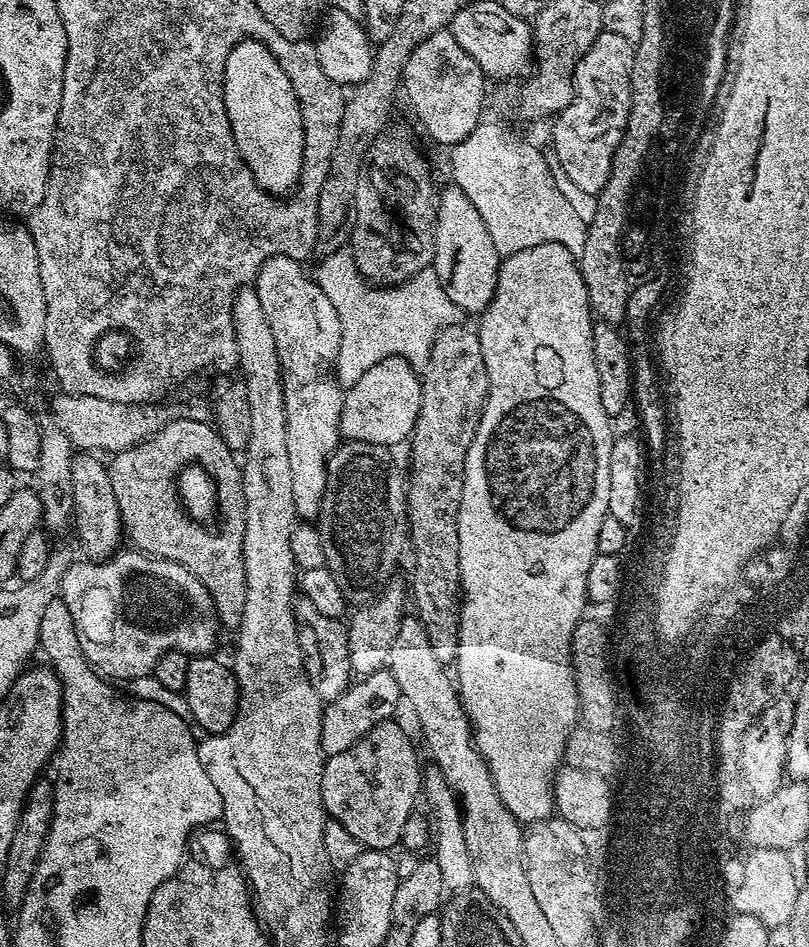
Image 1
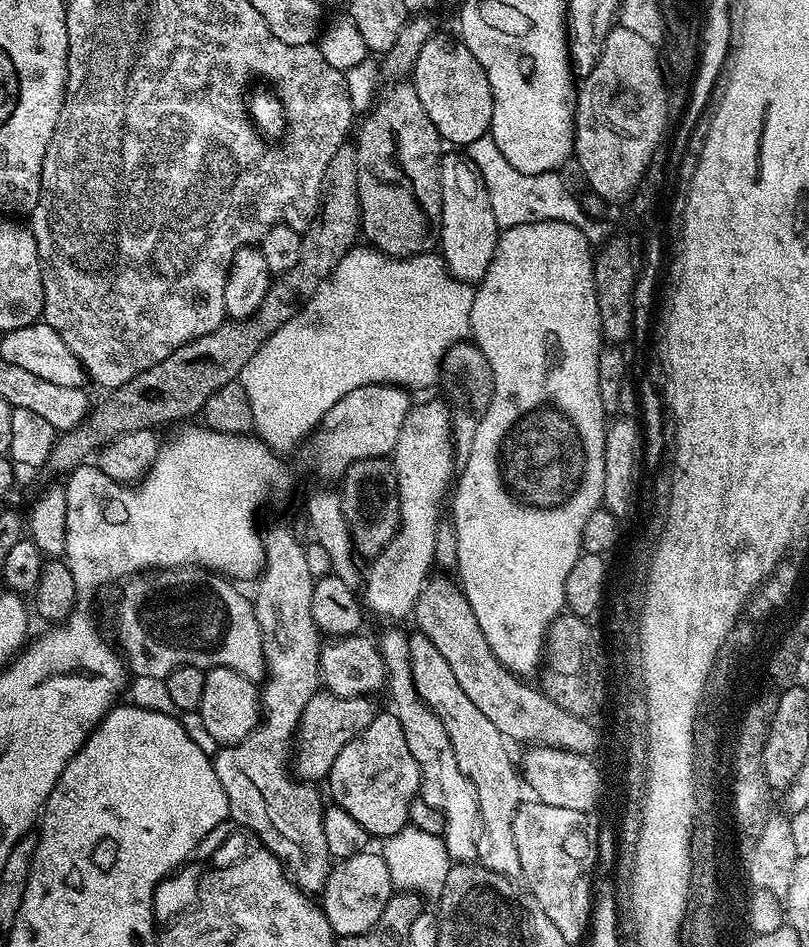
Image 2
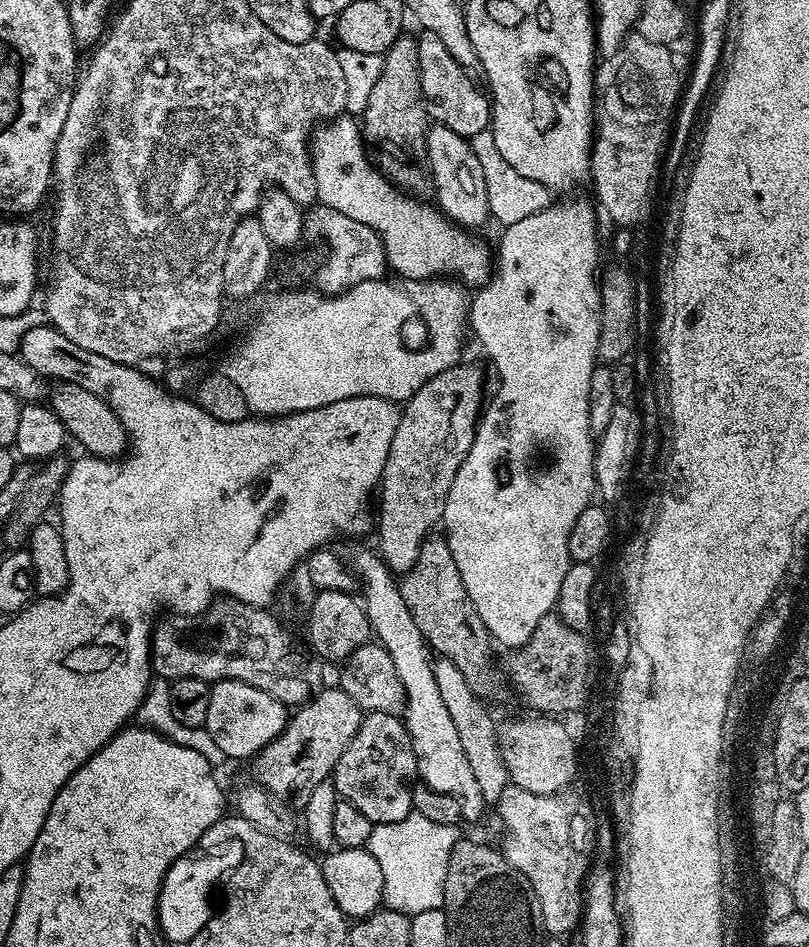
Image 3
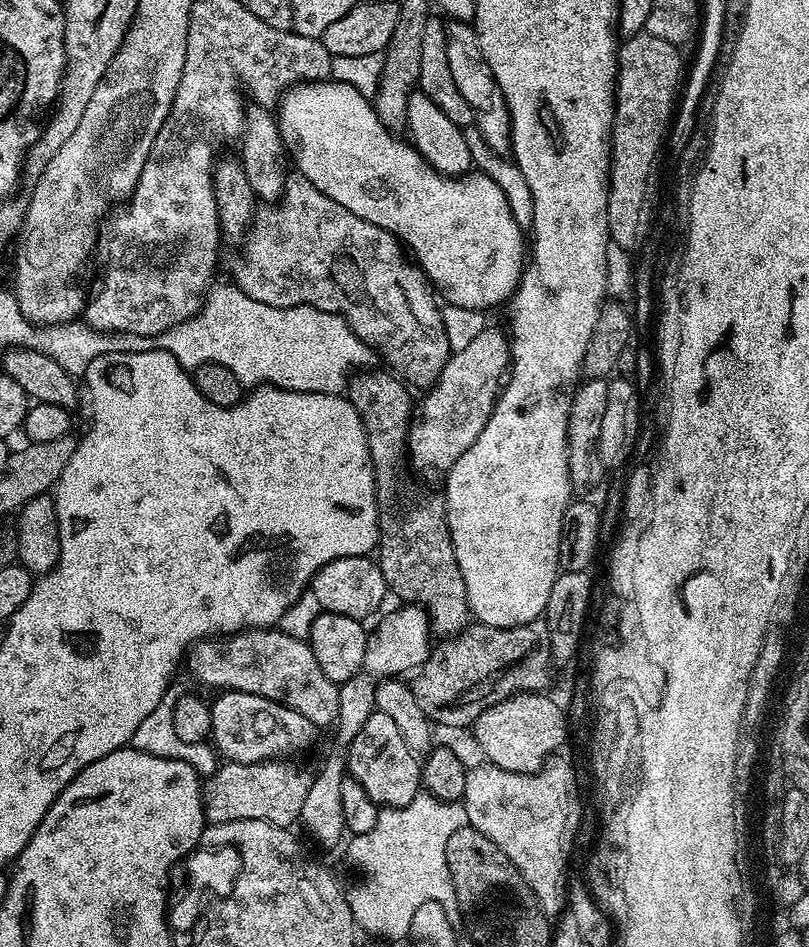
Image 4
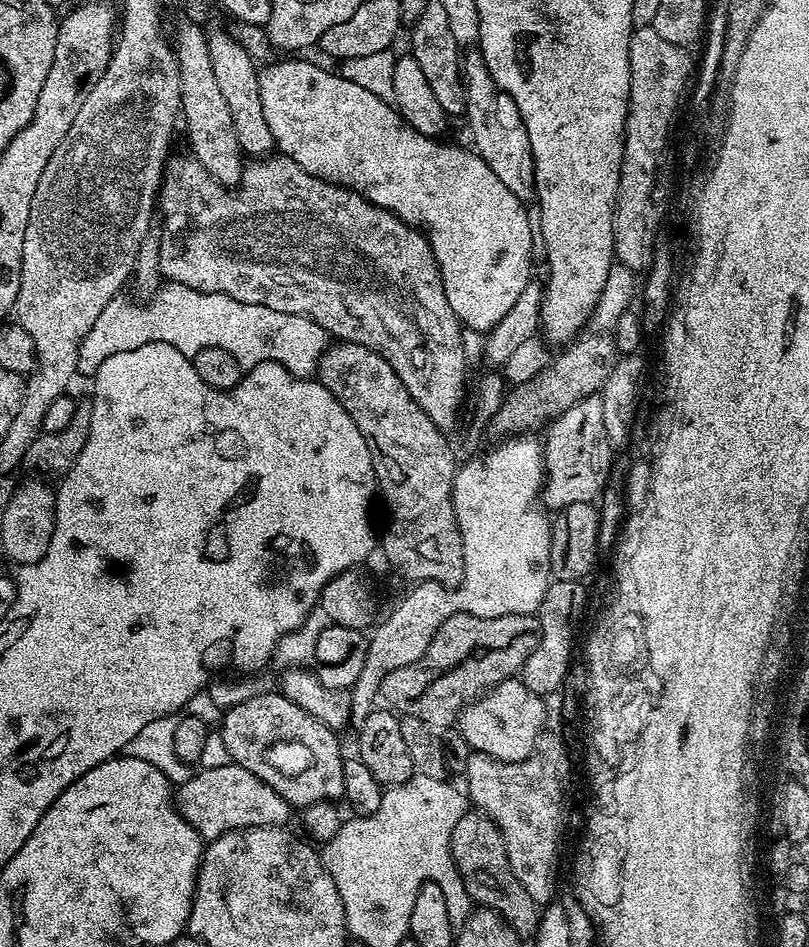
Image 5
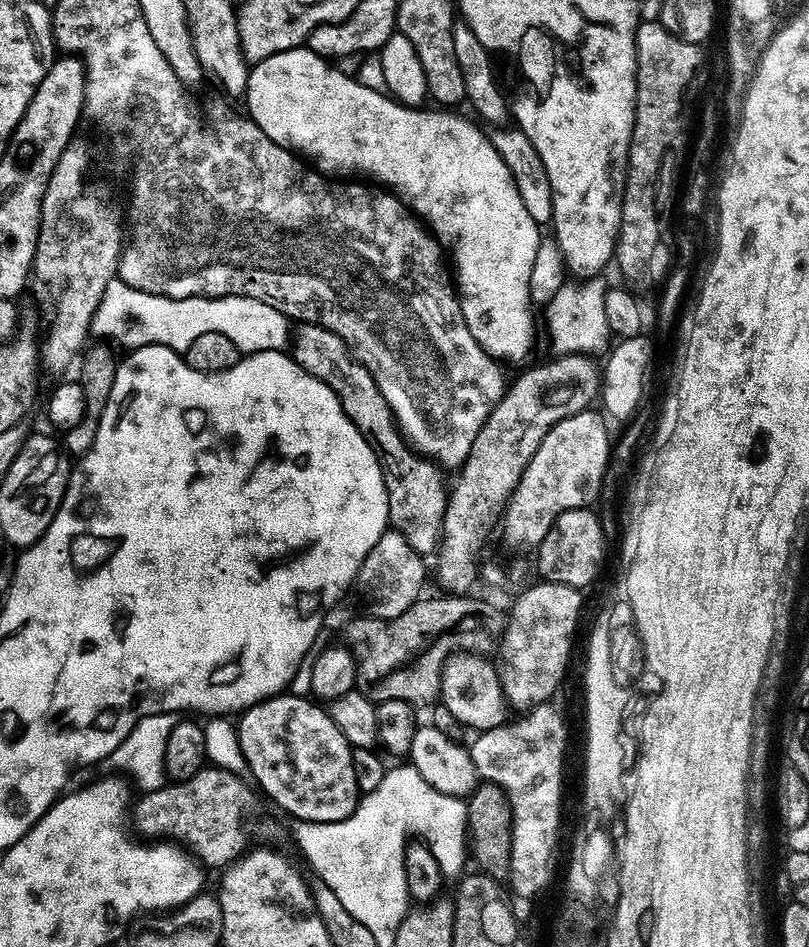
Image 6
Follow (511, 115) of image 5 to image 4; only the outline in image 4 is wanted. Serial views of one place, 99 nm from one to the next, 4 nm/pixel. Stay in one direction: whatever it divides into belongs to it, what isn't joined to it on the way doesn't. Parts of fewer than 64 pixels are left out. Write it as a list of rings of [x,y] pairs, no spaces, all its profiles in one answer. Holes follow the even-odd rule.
[[[449,19],[444,33],[446,62],[450,66],[450,74],[454,77],[454,86],[462,90],[462,98],[466,98],[466,102],[470,102],[474,110],[474,127],[480,131],[486,146],[490,146],[493,152],[507,153],[512,146],[512,119],[508,113],[508,103],[482,54],[475,27],[463,20]]]

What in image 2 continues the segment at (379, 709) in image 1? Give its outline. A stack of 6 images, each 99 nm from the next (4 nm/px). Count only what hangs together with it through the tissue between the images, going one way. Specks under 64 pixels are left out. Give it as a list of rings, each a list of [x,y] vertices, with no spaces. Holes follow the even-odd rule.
[[[321,690],[310,700],[300,719],[300,727],[296,730],[294,741],[295,752],[290,764],[295,775],[305,782],[323,781],[327,777],[330,766],[334,766],[334,758],[342,751],[342,746],[350,742],[378,714],[378,708],[371,704],[368,696],[334,696],[327,690]]]

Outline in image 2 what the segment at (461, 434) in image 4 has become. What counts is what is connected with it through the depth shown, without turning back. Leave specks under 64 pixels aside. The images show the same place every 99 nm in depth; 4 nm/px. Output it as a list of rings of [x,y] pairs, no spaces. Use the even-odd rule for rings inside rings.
[[[443,399],[440,400],[428,400],[425,404],[417,403],[410,409],[406,422],[402,424],[402,434],[398,434],[396,449],[390,457],[392,469],[396,471],[400,525],[396,527],[394,538],[390,538],[388,545],[369,563],[372,565],[366,568],[366,579],[362,584],[362,600],[367,611],[371,615],[373,612],[374,615],[381,616],[384,620],[392,620],[388,622],[400,622],[396,620],[404,620],[407,616],[409,619],[415,613],[418,598],[430,579],[430,573],[433,571],[431,568],[434,568],[434,538],[438,538],[438,530],[442,523],[440,507],[443,504],[445,507],[444,495],[447,492],[449,495],[450,483],[454,478],[454,472],[452,476],[452,464],[454,465],[452,417],[449,405]]]

